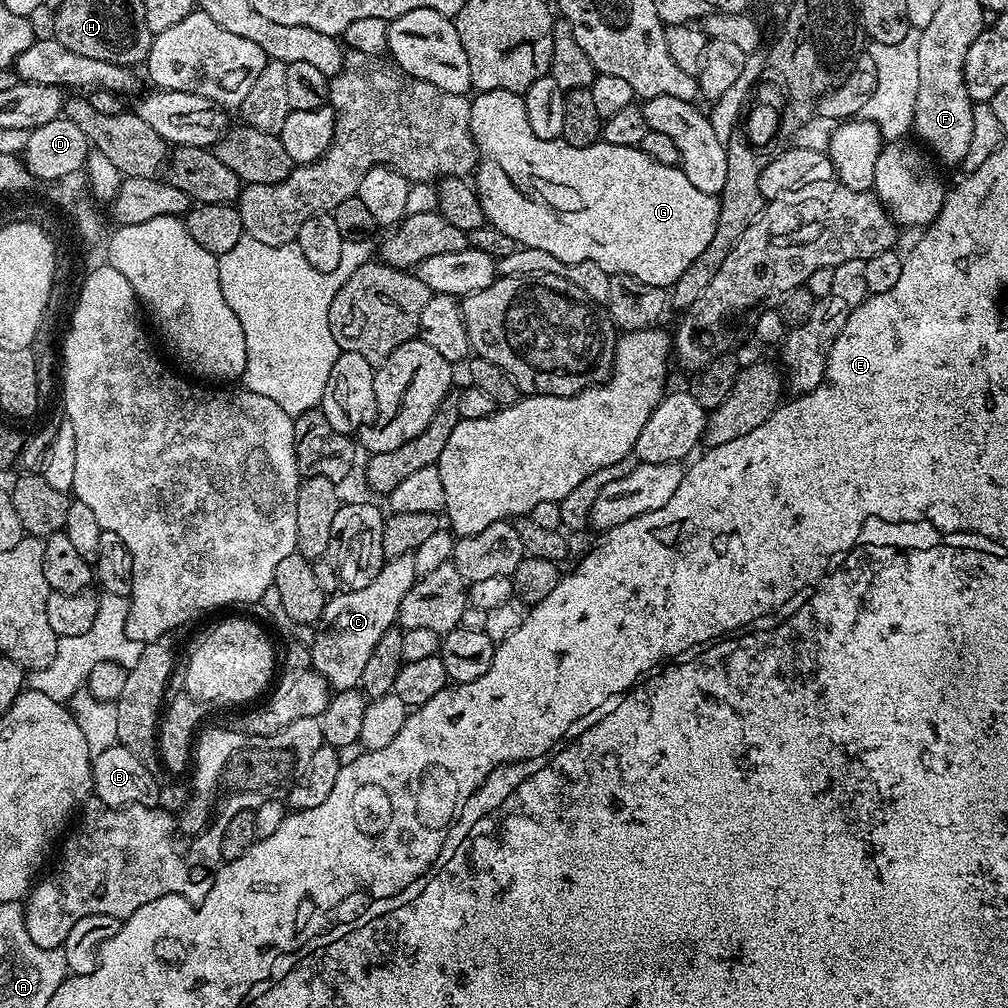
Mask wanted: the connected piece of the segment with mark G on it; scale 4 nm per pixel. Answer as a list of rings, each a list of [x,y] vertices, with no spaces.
[[[490,90],[481,92],[472,100],[470,110],[470,130],[476,143],[478,163],[474,173],[474,187],[476,196],[480,199],[480,209],[484,212],[484,219],[489,225],[493,224],[504,236],[517,240],[517,245],[533,248],[534,250],[546,250],[546,254],[554,254],[558,262],[594,262],[594,266],[602,266],[609,274],[621,272],[630,274],[650,286],[671,289],[673,284],[690,270],[694,258],[710,246],[710,238],[714,238],[714,230],[718,226],[718,214],[720,213],[719,199],[710,194],[702,194],[702,190],[694,187],[694,182],[686,178],[683,168],[675,164],[663,164],[654,162],[650,154],[646,154],[639,148],[630,146],[610,145],[605,142],[597,142],[590,146],[570,146],[563,140],[543,140],[530,130],[530,118],[526,118],[526,106],[521,93],[510,90]]]

